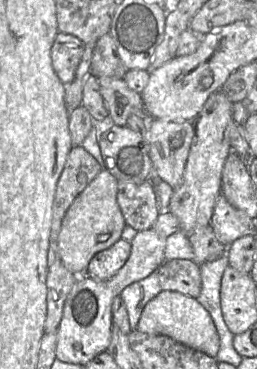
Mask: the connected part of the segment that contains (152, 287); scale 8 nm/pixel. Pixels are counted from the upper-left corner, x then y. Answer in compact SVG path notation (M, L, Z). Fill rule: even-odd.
M157 269L148 277L127 286L121 293L131 330L136 330L141 314L149 301L162 291Z

